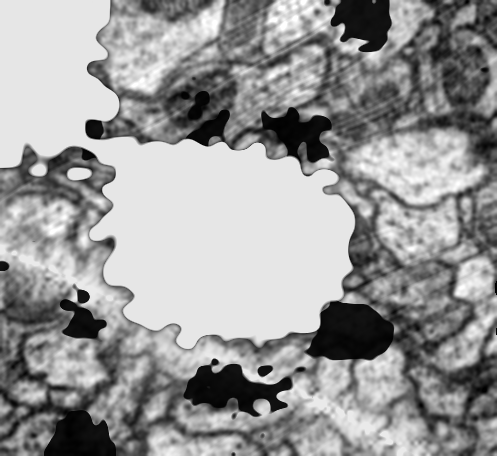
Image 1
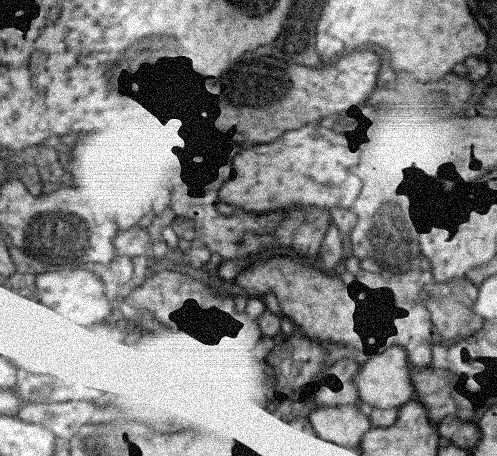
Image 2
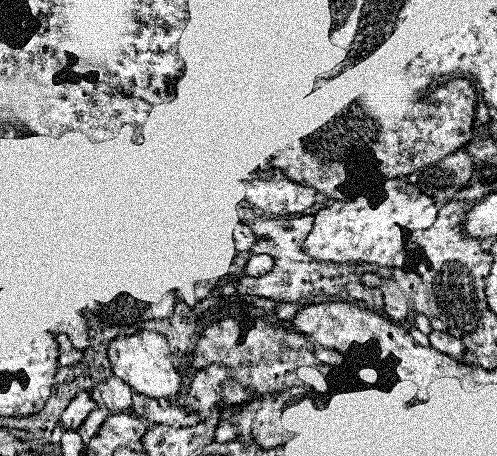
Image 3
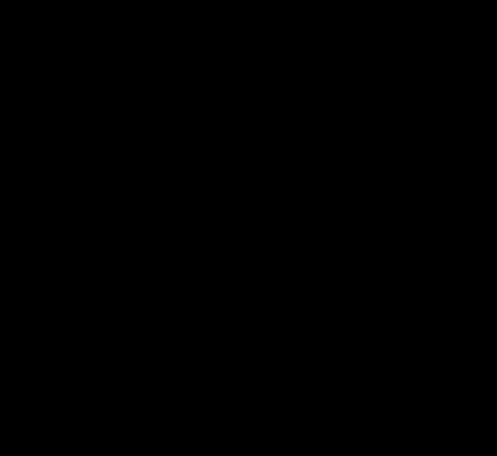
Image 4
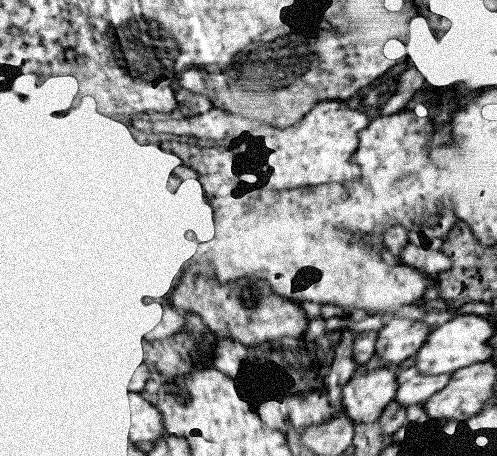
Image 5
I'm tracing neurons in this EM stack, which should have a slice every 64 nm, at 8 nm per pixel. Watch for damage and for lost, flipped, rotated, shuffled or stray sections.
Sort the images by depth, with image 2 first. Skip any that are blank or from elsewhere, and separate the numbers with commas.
2, 3, 1, 5

